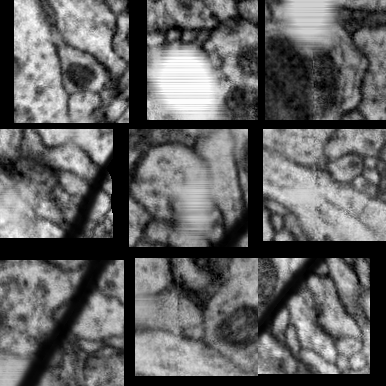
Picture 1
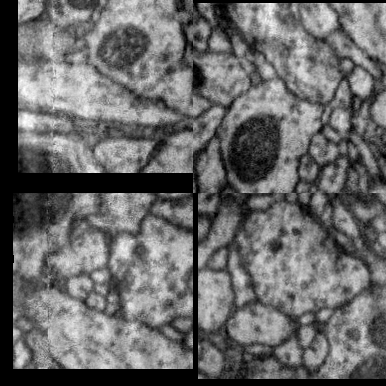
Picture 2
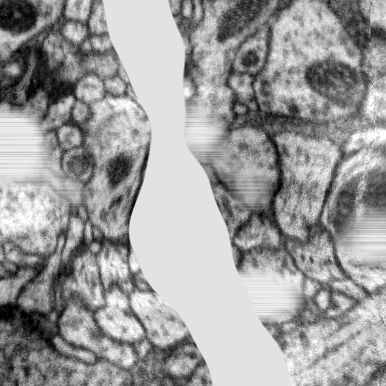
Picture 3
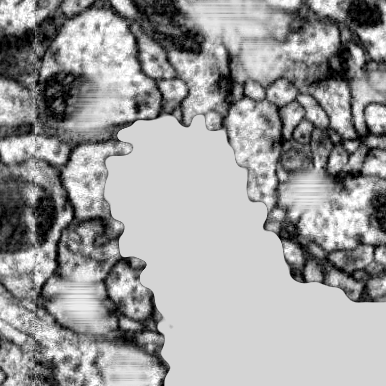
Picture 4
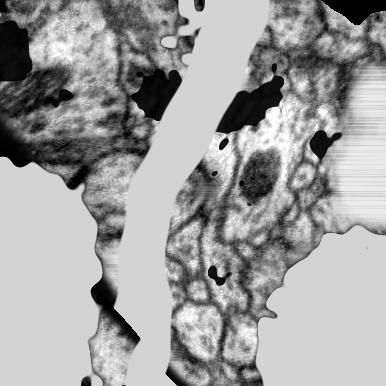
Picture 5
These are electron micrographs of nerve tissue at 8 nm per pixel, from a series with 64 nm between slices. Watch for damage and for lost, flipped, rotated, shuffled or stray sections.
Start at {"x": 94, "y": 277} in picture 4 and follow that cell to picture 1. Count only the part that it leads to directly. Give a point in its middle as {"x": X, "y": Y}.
{"x": 358, "y": 135}

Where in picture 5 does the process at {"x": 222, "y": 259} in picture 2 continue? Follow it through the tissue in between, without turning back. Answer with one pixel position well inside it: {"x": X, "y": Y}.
{"x": 196, "y": 290}

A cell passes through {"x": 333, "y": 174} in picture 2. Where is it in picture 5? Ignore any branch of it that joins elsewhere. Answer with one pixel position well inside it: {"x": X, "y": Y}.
{"x": 306, "y": 199}

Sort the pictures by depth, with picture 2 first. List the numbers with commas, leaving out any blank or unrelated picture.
2, 1, 5, 3, 4

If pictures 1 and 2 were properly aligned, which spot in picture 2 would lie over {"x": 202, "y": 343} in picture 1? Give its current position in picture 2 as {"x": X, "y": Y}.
{"x": 76, "y": 69}

